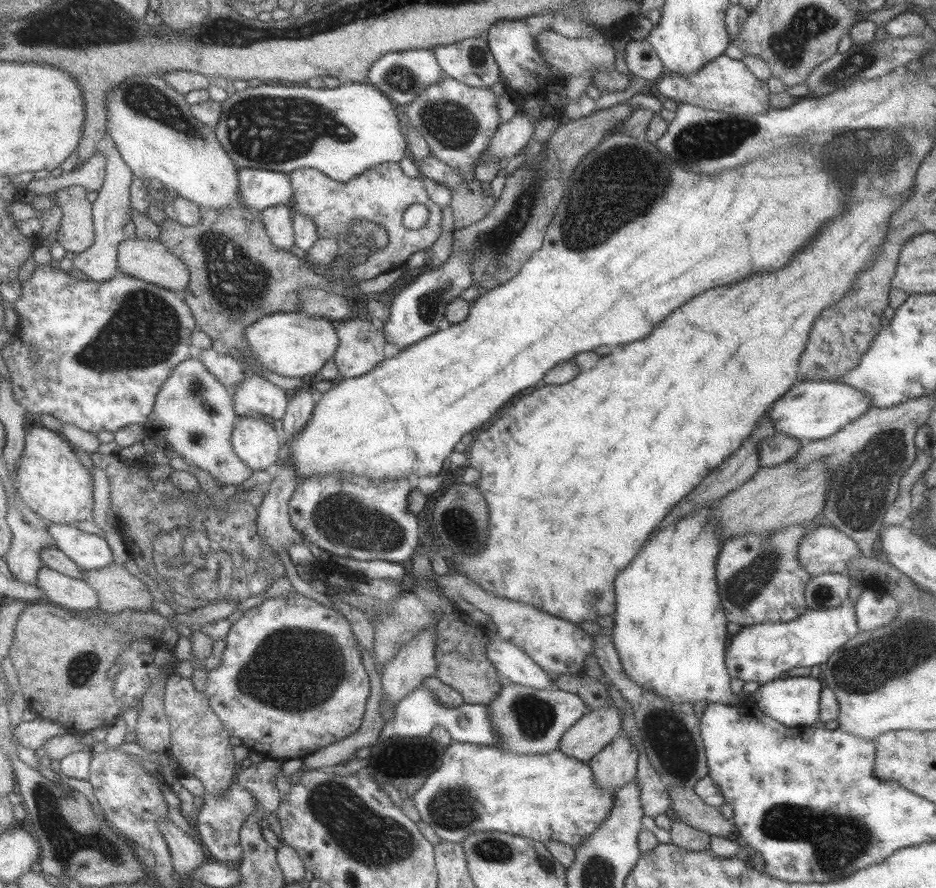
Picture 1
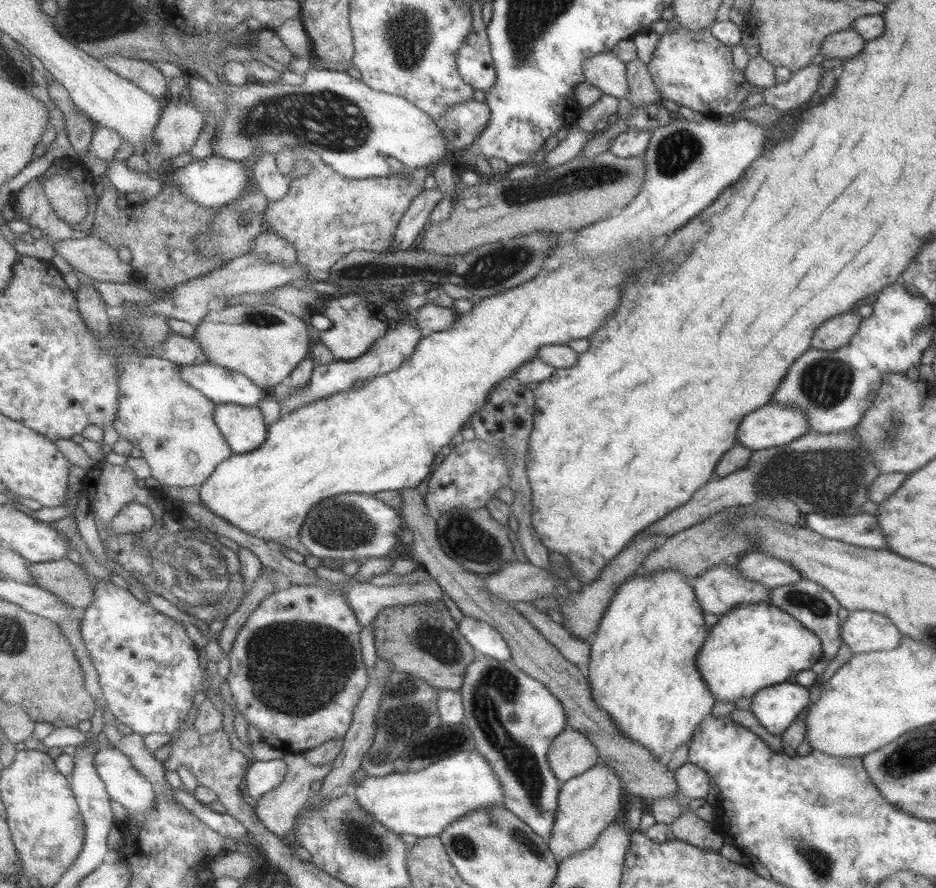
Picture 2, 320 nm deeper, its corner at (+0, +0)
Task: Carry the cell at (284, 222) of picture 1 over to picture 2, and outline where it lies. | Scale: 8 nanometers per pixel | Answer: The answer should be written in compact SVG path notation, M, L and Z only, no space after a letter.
M273 153L259 155L251 162L250 168L254 183L267 196L269 203L283 200L289 194L293 178L281 173Z

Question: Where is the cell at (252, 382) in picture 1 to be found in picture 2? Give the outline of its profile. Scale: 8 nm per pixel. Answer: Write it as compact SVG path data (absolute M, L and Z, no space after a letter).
M209 362L177 365L185 382L200 390L217 405L240 404L257 407L263 398L270 397L267 393L269 389L257 386L257 383L242 372Z

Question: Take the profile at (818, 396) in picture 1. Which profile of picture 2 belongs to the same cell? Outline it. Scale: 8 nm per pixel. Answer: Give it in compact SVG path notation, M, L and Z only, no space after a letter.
M767 402L749 412L737 425L737 443L749 451L781 446L809 432L804 414L796 406Z

